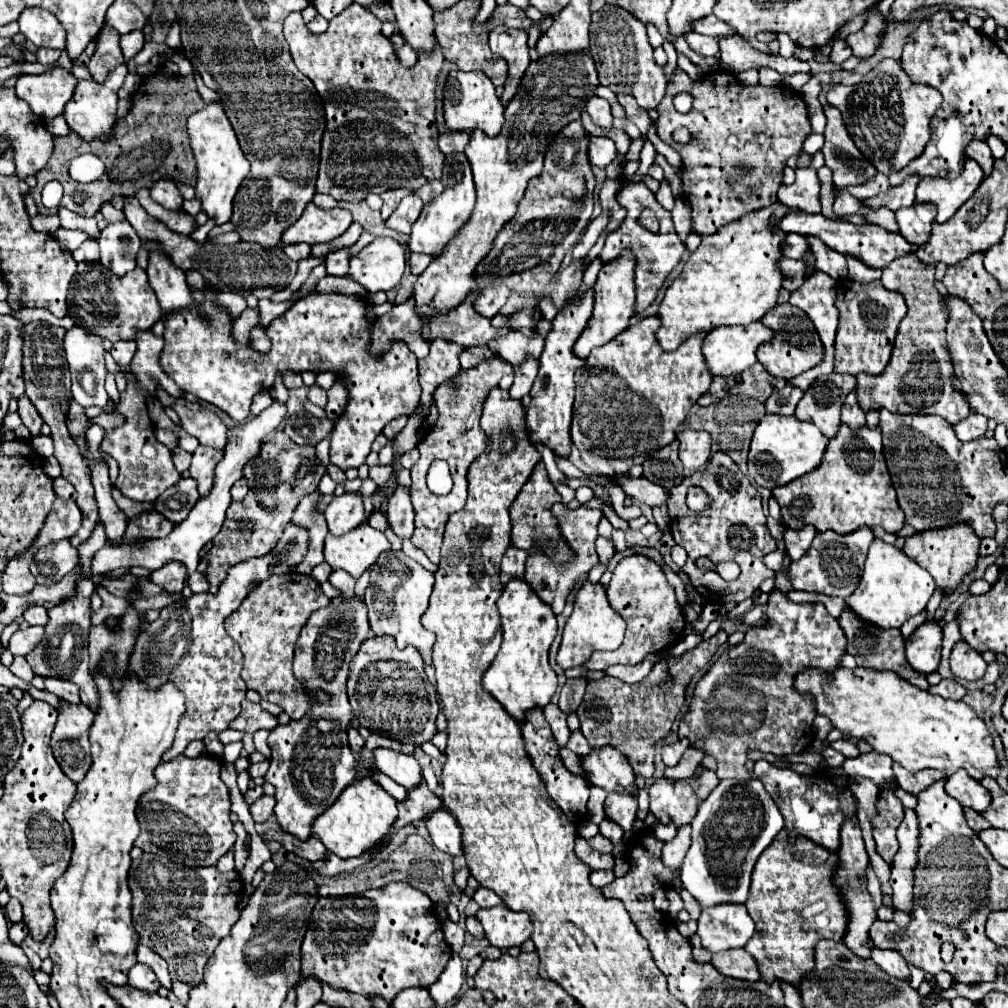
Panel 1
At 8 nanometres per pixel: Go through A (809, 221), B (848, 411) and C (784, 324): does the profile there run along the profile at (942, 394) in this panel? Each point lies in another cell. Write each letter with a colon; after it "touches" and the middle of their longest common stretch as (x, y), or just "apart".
A: touches (897, 258)
B: touches (858, 403)
C: apart

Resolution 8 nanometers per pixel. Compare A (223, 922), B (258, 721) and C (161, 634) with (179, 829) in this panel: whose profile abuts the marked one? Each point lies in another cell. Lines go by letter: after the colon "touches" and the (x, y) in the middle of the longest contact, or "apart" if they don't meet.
A: touches (179, 862)
B: apart
C: touches (172, 759)

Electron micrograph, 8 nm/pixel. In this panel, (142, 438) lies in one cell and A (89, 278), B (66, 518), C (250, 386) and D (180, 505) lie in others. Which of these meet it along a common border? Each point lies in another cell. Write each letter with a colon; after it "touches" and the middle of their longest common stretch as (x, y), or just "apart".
A: touches (139, 330)
B: apart
C: touches (165, 372)
D: touches (161, 494)

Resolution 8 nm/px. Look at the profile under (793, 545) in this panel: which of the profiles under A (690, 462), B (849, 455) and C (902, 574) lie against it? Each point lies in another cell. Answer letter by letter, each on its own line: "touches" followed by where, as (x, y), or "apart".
A: apart
B: touches (803, 528)
C: apart

